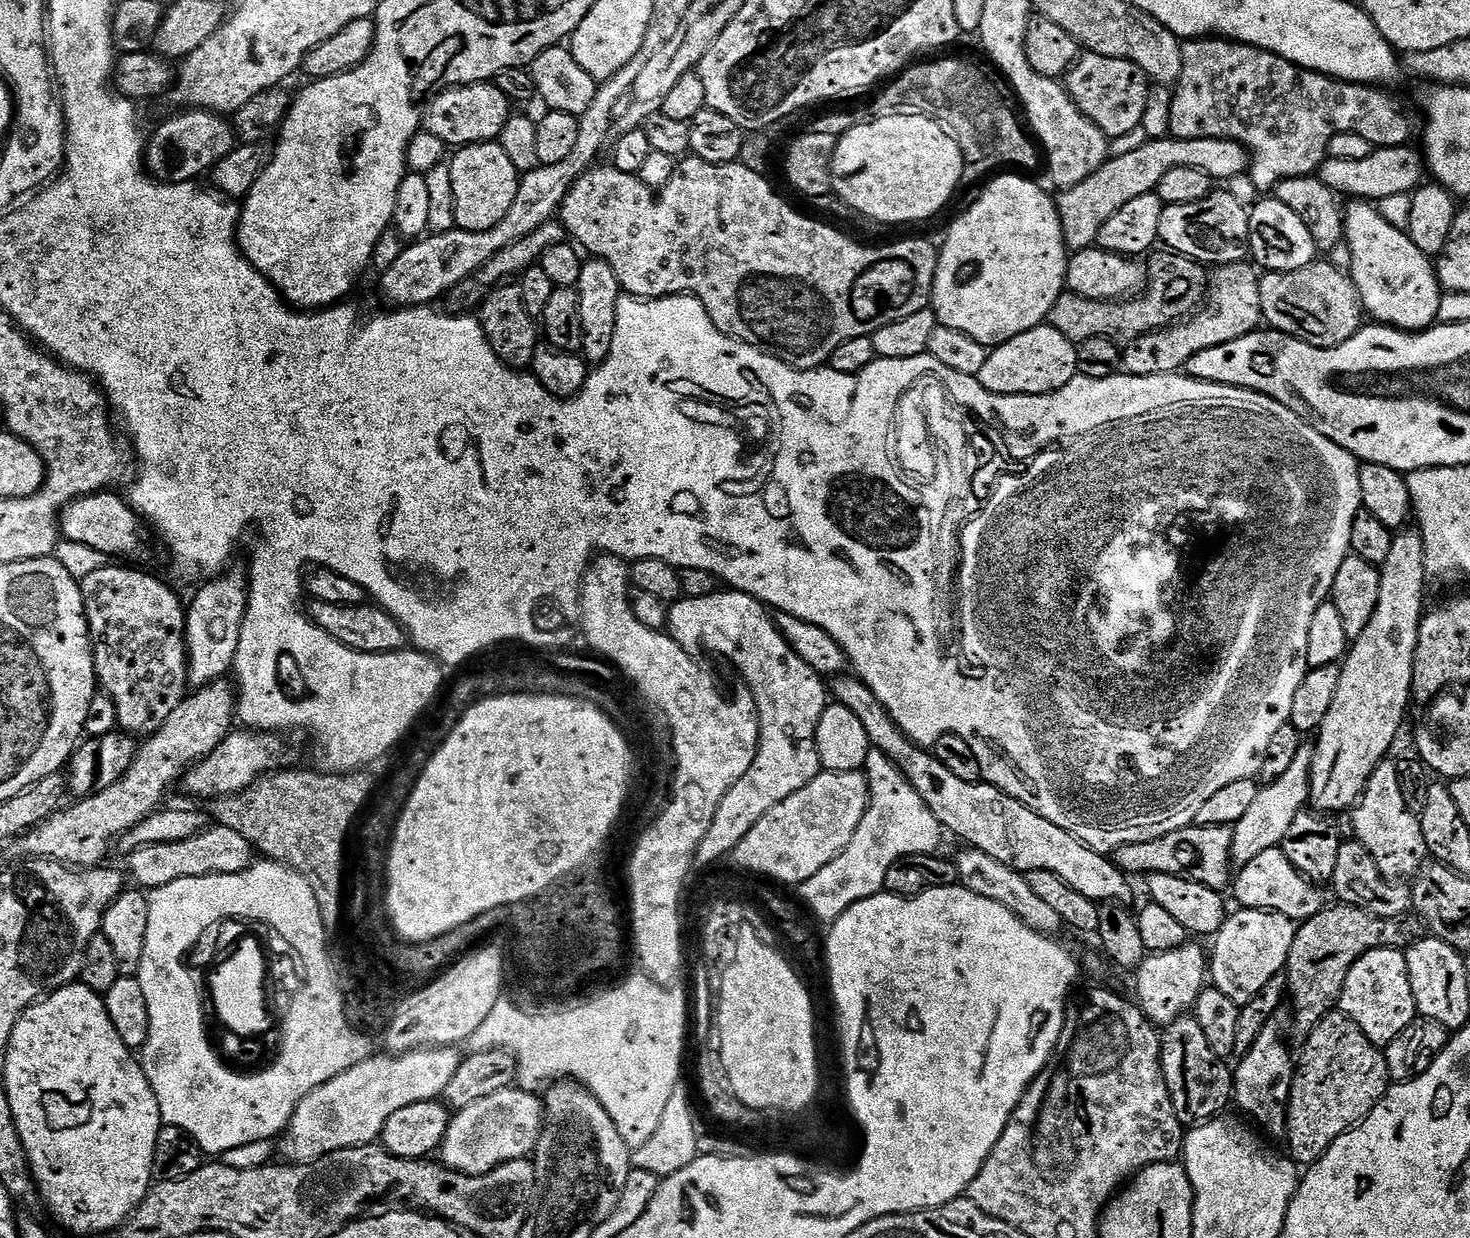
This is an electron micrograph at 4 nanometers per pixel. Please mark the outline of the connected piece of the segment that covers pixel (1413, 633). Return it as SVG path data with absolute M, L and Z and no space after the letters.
M1400 530L1393 535L1392 545L1390 546L1390 555L1387 556L1386 562L1379 565L1380 569L1380 593L1378 594L1378 606L1374 610L1374 614L1370 618L1370 622L1366 626L1366 630L1362 630L1362 634L1357 640L1351 641L1348 655L1342 661L1340 670L1340 681L1338 682L1338 694L1334 694L1334 702L1330 706L1330 714L1326 714L1326 718L1322 722L1322 726L1318 730L1318 735L1314 740L1316 753L1312 759L1312 769L1310 770L1310 792L1308 799L1311 807L1321 814L1337 814L1345 810L1351 809L1353 805L1359 801L1364 794L1364 788L1368 785L1370 774L1374 774L1374 770L1380 764L1380 761L1389 755L1388 752L1392 748L1392 743L1396 740L1396 735L1400 732L1400 727L1404 724L1404 715L1408 712L1408 704L1412 700L1412 671L1414 670L1414 650L1418 646L1418 630L1420 622L1425 615L1424 608L1424 583L1426 577L1424 574L1424 547L1422 546L1422 538L1419 531Z

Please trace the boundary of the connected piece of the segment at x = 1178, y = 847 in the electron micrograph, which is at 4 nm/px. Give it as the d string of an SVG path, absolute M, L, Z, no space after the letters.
M1199 826L1179 828L1162 838L1154 838L1150 842L1127 844L1115 849L1114 859L1116 865L1124 873L1131 874L1133 877L1136 875L1147 878L1153 872L1174 874L1217 890L1224 890L1229 887L1230 877L1234 872L1232 828L1228 826L1223 828L1201 828Z

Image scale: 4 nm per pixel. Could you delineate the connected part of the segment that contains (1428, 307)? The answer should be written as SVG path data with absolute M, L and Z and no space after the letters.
M1352 202L1344 214L1344 235L1346 237L1346 256L1352 260L1350 275L1360 295L1360 303L1367 315L1377 324L1399 328L1402 332L1422 332L1437 323L1439 304L1442 297L1440 280L1436 276L1433 261L1408 237L1403 227L1395 228L1372 202Z

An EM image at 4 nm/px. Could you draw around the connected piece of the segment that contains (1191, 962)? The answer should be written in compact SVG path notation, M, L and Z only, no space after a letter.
M1186 942L1181 948L1153 952L1144 957L1142 966L1135 969L1135 1003L1140 1005L1146 1019L1157 1026L1173 1024L1179 1016L1185 1015L1195 1005L1198 994L1206 986L1210 972L1210 960L1196 942Z

